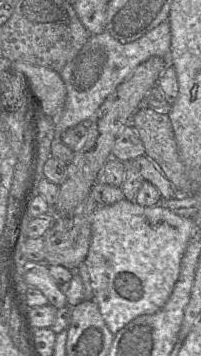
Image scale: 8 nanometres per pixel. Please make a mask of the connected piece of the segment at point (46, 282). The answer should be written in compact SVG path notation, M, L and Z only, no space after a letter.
M28 260L24 266L24 279L29 286L38 288L57 309L68 306L66 295L50 275L47 263Z

